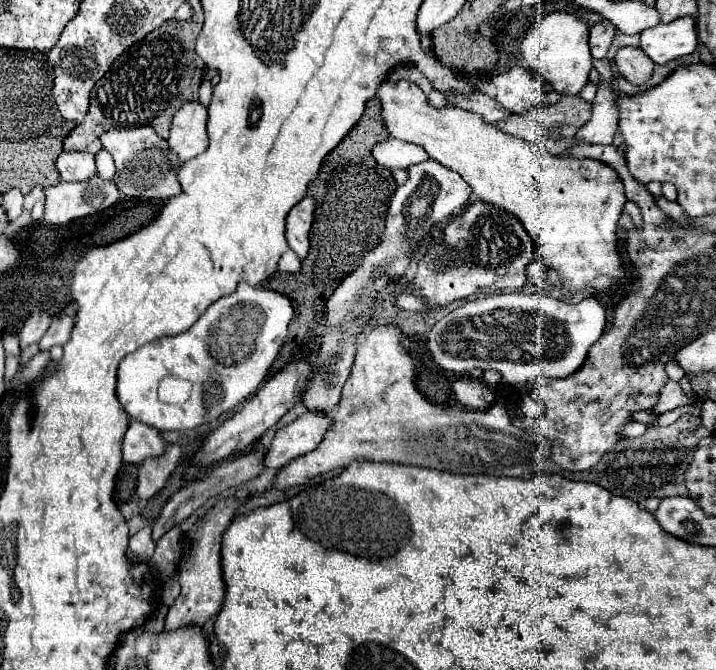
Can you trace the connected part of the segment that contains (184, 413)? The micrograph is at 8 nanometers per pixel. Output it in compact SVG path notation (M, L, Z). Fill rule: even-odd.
M241 282L233 294L219 298L207 308L189 330L149 342L121 360L117 370L117 398L123 410L129 418L159 432L189 430L217 420L257 392L279 354L291 318L293 306L285 294ZM165 376L183 378L193 384L185 404L175 406L159 400L157 388Z

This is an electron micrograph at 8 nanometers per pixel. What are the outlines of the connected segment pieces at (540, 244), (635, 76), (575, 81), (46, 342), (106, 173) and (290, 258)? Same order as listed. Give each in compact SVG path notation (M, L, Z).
M385 80L379 86L379 100L383 104L381 118L389 134L393 138L413 142L425 148L431 158L459 172L463 180L471 186L473 196L479 202L487 202L519 218L527 234L537 244L537 252L543 262L551 270L559 272L561 284L569 292L579 292L585 288L595 292L607 292L617 290L617 286L623 282L631 282L631 270L623 264L621 254L617 250L617 222L621 218L627 198L623 194L623 184L611 166L593 158L579 160L571 156L553 156L547 148L509 136L493 124L483 122L479 114L463 108L435 108L427 102L425 92L409 80Z
M623 46L617 50L615 64L619 74L623 74L633 84L647 82L655 68L651 58L647 58L647 54L643 54L641 48L631 48L631 46Z
M555 10L543 16L523 38L519 52L521 52L521 66L537 74L543 82L551 84L553 90L561 94L577 94L587 84L591 70L589 26L571 12Z
M67 314L55 316L47 334L43 336L43 340L39 342L41 350L49 350L51 346L63 346L69 340L69 332L73 328L73 318Z
M99 150L95 154L95 160L97 160L97 172L99 172L99 176L105 178L105 180L113 180L115 160L111 160L111 156L107 154L107 150Z
M287 250L281 260L279 260L279 271L285 273L297 273L302 265L302 261L298 258L293 250Z

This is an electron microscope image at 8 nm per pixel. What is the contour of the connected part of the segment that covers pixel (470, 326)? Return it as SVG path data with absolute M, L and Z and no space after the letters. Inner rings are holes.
M495 294L479 300L471 300L461 308L441 318L429 332L429 350L435 362L451 372L471 372L473 368L497 370L505 384L523 388L535 378L565 378L571 376L587 358L587 350L603 334L607 314L605 308L593 298L585 298L579 304L567 304L543 294Z

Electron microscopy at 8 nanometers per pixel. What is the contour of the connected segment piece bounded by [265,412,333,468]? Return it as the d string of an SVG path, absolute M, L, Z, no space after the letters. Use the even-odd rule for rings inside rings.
M305 412L293 424L277 430L271 448L265 454L265 466L283 468L295 458L315 450L327 434L333 418L331 414Z

